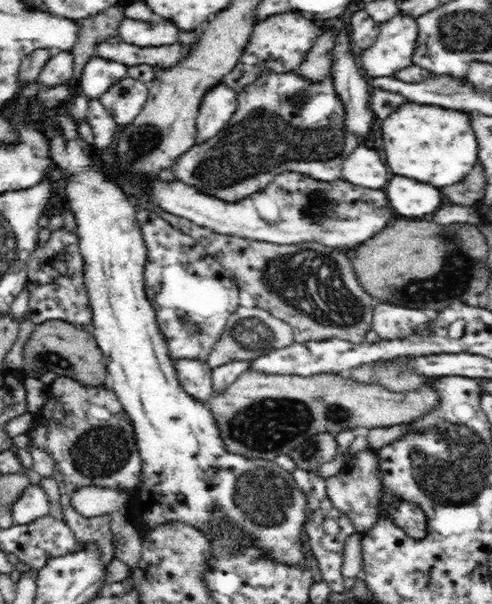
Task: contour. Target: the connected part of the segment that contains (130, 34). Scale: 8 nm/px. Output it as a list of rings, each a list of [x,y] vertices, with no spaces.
[[[124,19],[120,25],[120,37],[126,43],[138,45],[138,47],[158,47],[158,45],[170,45],[180,41],[180,33],[172,23],[160,23],[158,21],[136,21],[136,19]]]

